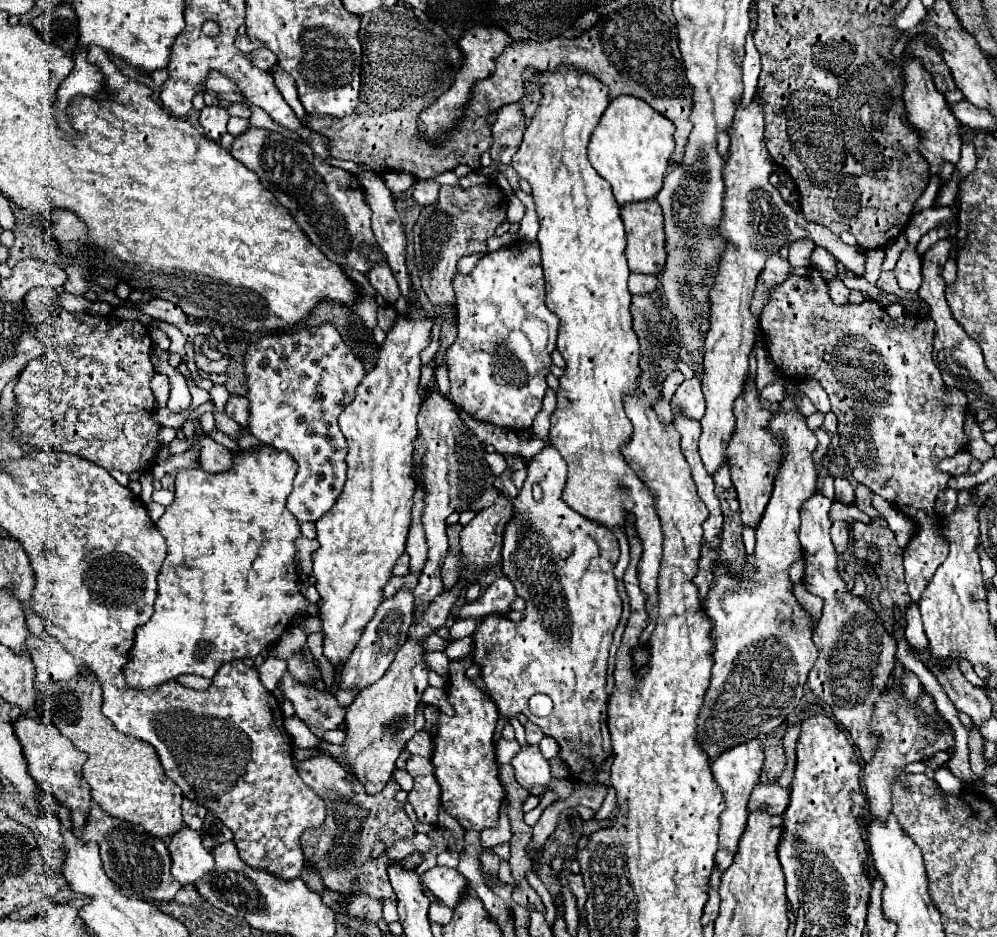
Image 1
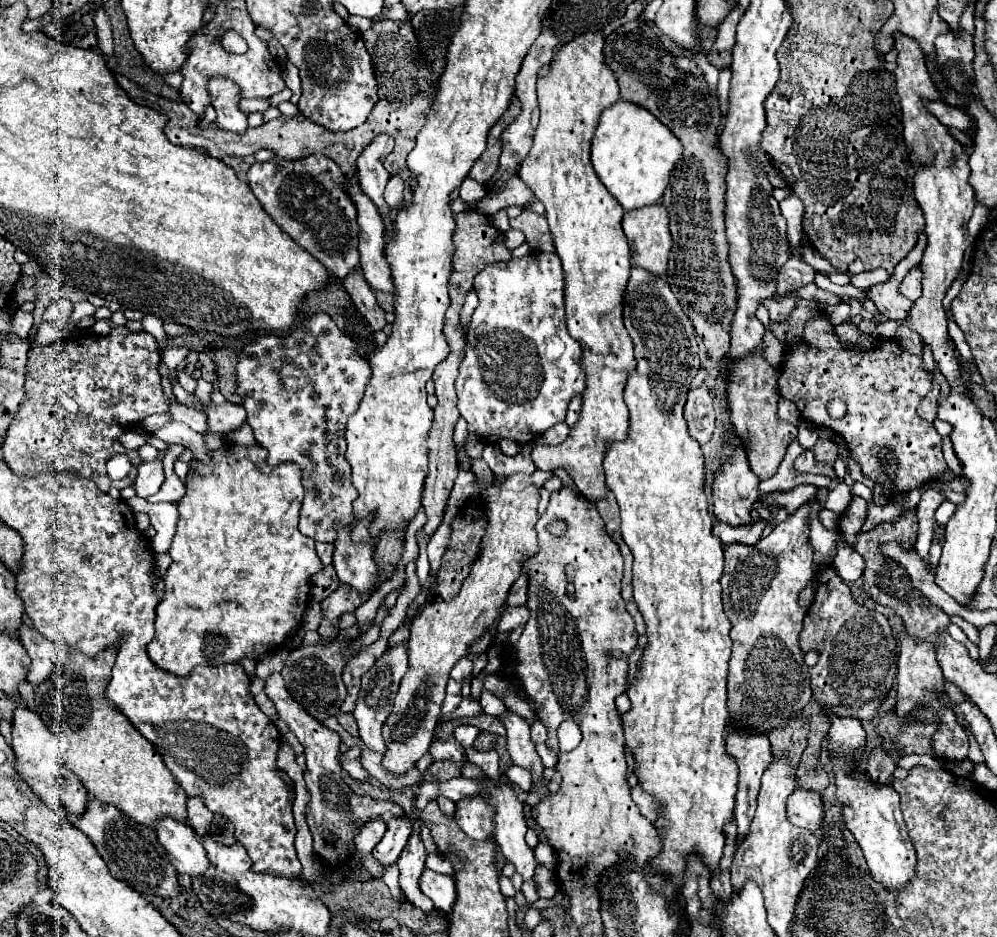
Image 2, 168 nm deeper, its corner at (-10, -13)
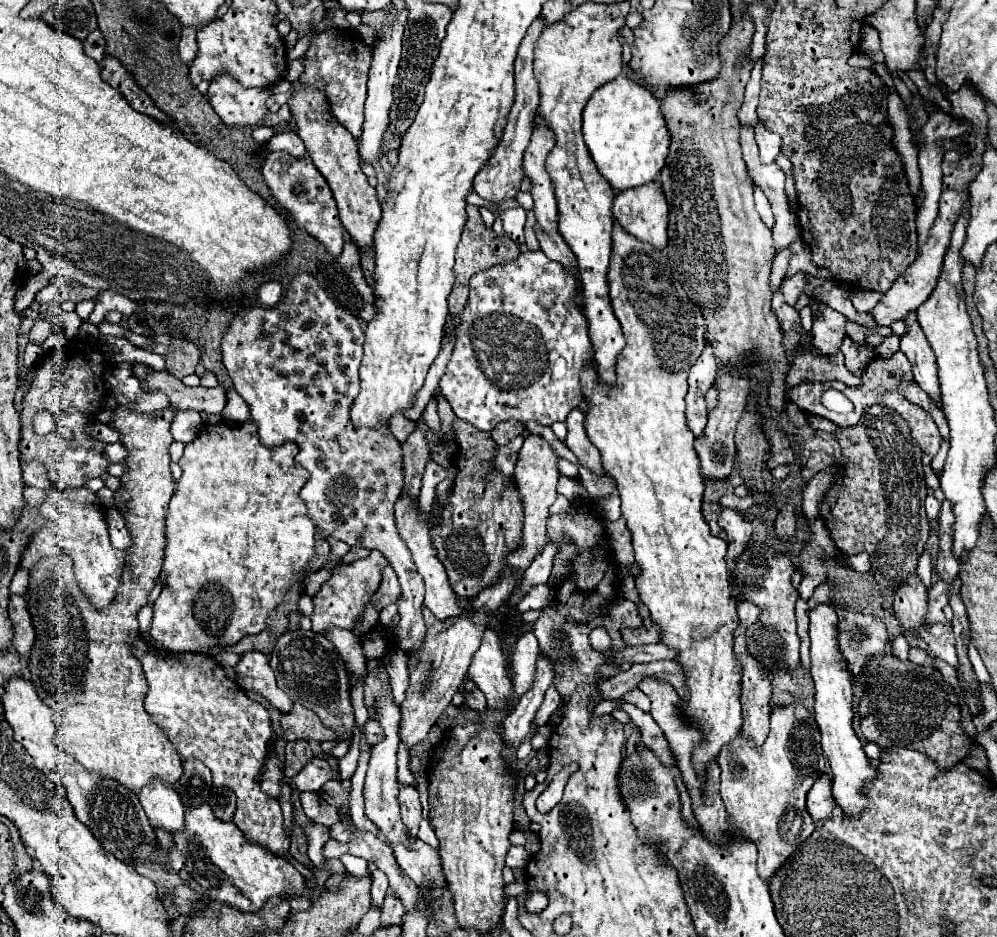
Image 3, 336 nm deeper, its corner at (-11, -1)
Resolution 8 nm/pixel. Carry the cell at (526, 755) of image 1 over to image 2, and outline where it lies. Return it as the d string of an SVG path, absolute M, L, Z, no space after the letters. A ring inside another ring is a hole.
M509 711L507 715L501 715L499 719L507 727L507 749L513 759L513 765L529 769L533 777L533 783L531 783L533 787L547 787L547 781L543 777L545 765L541 763L541 757L537 755L535 745L529 739L529 723L519 715L515 715L513 711Z

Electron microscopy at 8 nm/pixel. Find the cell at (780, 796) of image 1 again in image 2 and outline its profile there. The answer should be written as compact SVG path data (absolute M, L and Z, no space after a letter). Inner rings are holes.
M797 789L787 799L787 817L793 825L817 831L823 821L823 801L817 791Z

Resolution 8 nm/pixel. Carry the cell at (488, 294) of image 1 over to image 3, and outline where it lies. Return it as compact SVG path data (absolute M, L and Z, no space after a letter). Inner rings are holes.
M526 251L516 261L510 261L504 265L494 265L492 269L478 273L470 279L470 297L468 297L468 303L466 303L462 315L460 315L460 323L456 327L456 345L452 351L452 359L448 361L448 367L440 379L440 391L450 401L456 417L472 423L480 431L492 431L504 419L518 419L522 423L536 421L544 427L550 427L556 421L566 421L568 413L582 405L580 371L582 371L582 367L586 367L592 361L592 345L588 339L588 327L586 327L588 323L574 303L574 293L576 293L576 279L570 273L566 273L560 263L550 261L542 251Z

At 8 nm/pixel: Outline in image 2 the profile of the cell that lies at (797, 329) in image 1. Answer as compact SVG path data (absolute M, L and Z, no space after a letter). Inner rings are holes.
M815 313L811 321L807 321L807 329L803 331L803 337L799 339L799 345L791 345L795 353L787 353L783 359L783 369L779 375L779 393L781 397L793 401L797 409L801 411L803 419L813 421L815 425L823 425L845 437L851 457L861 465L861 471L871 481L887 481L883 477L883 451L891 449L895 453L897 465L895 465L895 489L909 491L925 481L933 481L941 477L947 471L947 463L943 459L943 439L935 431L933 423L921 419L917 415L919 401L931 391L933 387L933 375L923 369L923 359L919 355L909 353L905 347L901 347L895 339L883 339L877 341L877 347L871 347L869 351L855 349L853 345L843 345L835 333L833 323L829 321L827 313ZM833 399L841 399L847 405L847 413L841 419L831 419L827 405Z

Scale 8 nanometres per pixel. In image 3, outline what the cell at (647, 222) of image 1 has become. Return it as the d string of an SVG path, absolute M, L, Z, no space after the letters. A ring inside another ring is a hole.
M652 181L652 183L644 185L644 187L620 191L614 197L612 213L614 213L614 219L620 221L620 225L628 233L638 237L640 241L646 241L646 243L654 245L656 249L666 247L666 243L668 243L668 203L666 203L664 191L660 189L658 181Z

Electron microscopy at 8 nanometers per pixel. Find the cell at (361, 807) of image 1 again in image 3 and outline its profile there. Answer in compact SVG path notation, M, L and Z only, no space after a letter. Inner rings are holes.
M248 651L240 657L240 661L234 665L236 673L236 685L240 685L244 691L252 689L266 697L276 709L290 711L292 701L290 697L276 685L274 673L268 665L268 657L258 651Z

